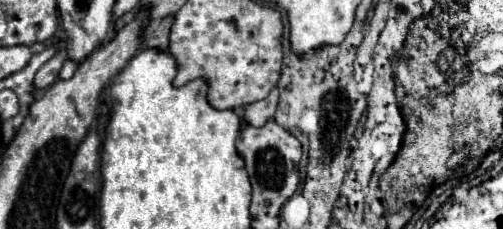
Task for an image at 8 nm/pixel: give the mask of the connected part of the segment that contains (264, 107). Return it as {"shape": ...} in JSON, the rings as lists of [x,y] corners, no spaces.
{"shape":[[[273,87],[271,93],[265,99],[247,105],[245,107],[245,119],[247,119],[247,123],[251,123],[253,127],[265,125],[273,117],[273,113],[275,113],[277,99],[279,99],[279,91],[277,91],[277,87]]]}

